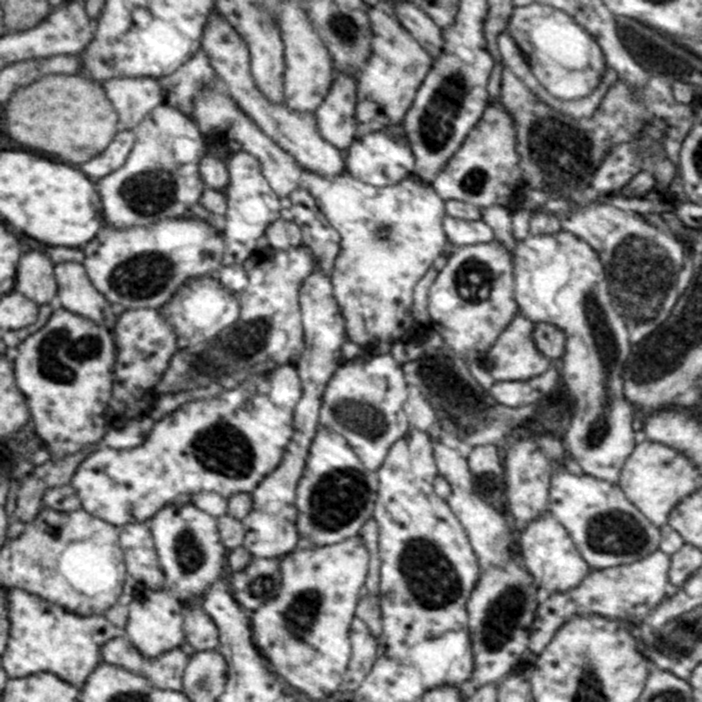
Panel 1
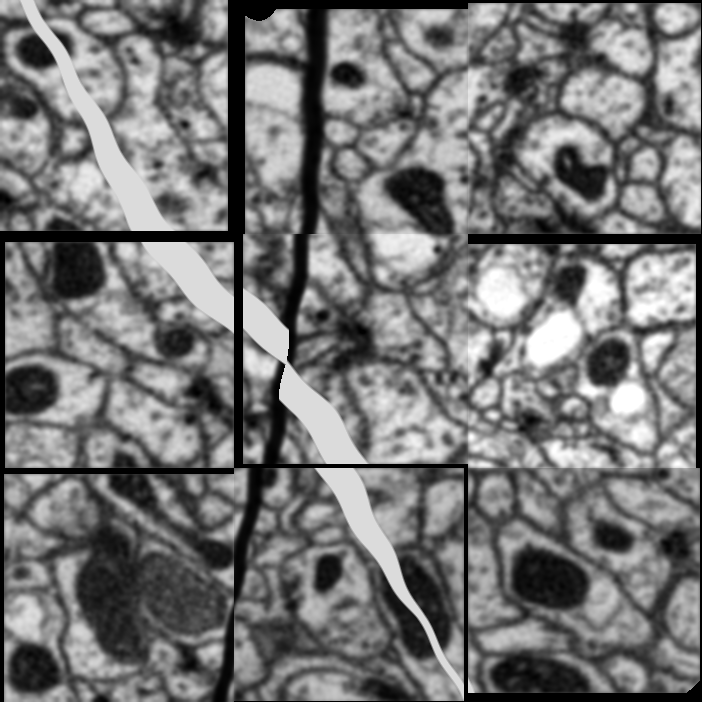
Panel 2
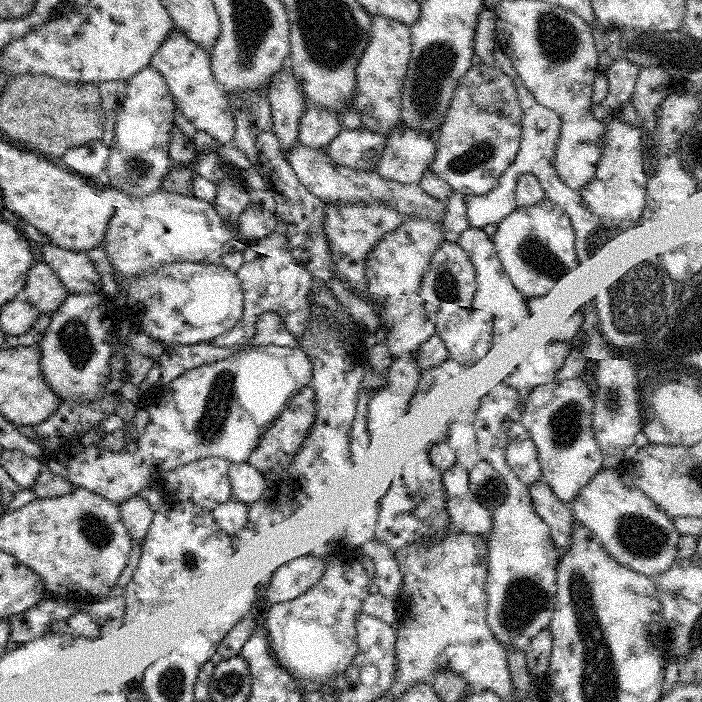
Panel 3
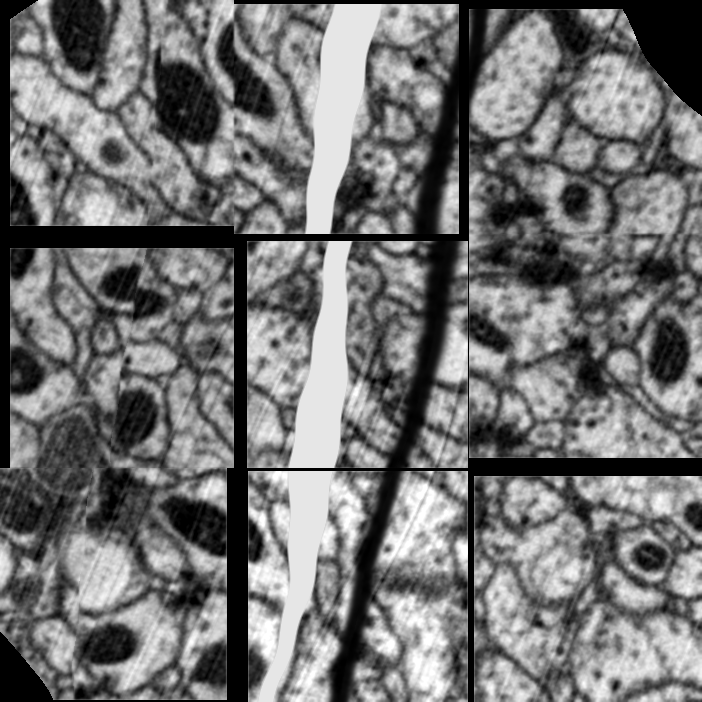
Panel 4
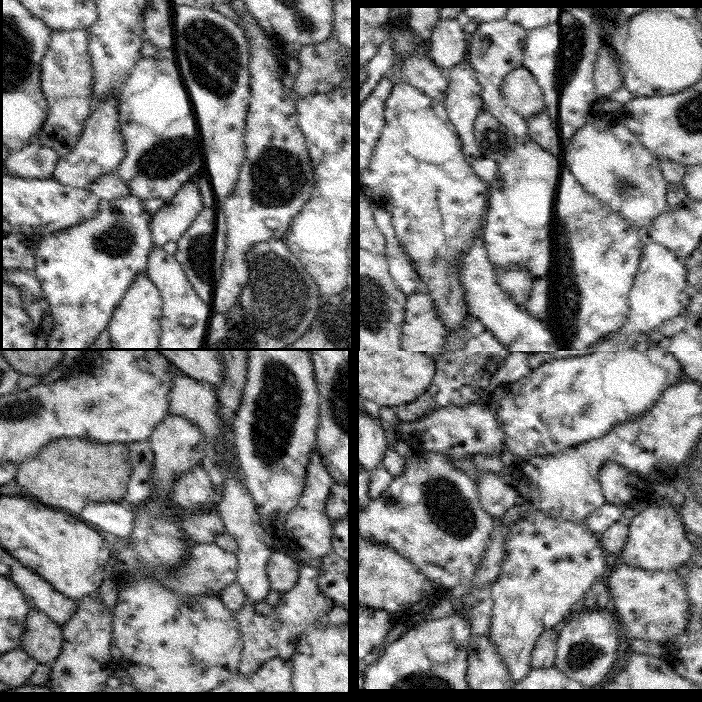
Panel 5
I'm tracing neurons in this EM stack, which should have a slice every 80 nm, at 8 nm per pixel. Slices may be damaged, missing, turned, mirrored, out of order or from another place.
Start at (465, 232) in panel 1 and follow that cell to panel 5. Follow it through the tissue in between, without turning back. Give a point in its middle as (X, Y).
(32, 207)

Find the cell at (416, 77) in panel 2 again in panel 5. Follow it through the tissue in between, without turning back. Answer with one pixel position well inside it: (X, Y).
(498, 493)

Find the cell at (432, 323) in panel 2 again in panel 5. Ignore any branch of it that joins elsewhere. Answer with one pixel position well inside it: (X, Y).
(264, 637)

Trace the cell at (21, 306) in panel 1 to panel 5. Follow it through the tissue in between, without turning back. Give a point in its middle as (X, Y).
(15, 668)

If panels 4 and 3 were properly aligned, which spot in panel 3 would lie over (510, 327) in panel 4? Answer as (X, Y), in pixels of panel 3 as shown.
(195, 418)

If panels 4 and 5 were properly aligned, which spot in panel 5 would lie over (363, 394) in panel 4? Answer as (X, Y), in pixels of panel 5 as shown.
(58, 339)

